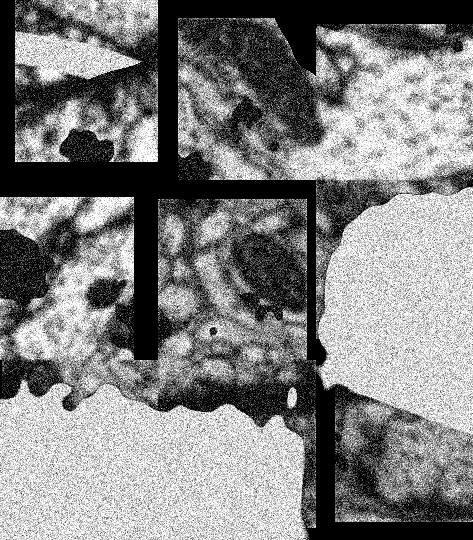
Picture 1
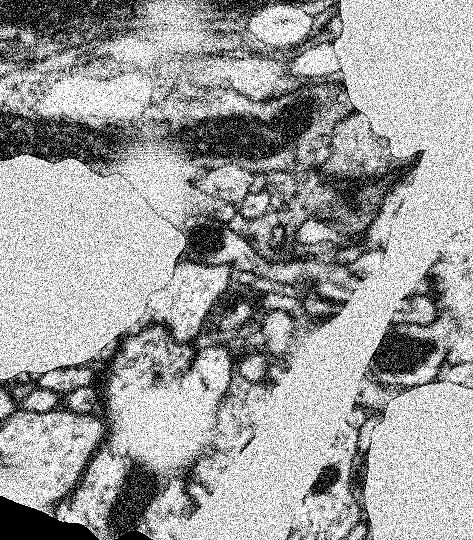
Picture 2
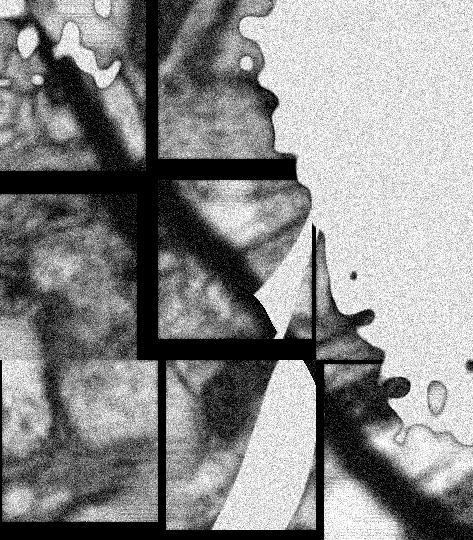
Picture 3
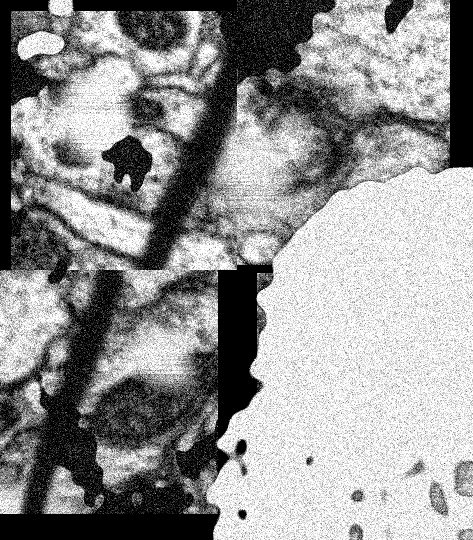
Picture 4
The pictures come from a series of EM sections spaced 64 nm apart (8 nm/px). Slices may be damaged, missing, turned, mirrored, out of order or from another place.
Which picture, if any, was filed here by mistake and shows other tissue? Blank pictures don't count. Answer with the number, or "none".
none

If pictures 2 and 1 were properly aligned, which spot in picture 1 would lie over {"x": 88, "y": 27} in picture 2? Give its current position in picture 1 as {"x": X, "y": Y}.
{"x": 189, "y": 38}

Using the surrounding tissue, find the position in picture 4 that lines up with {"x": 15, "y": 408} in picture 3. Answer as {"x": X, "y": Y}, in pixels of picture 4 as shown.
{"x": 417, "y": 90}

